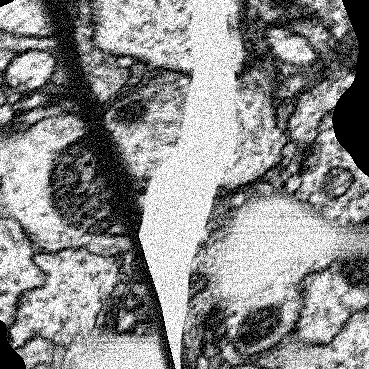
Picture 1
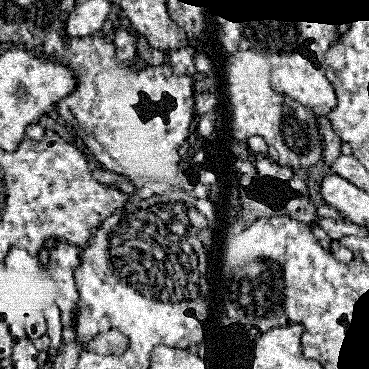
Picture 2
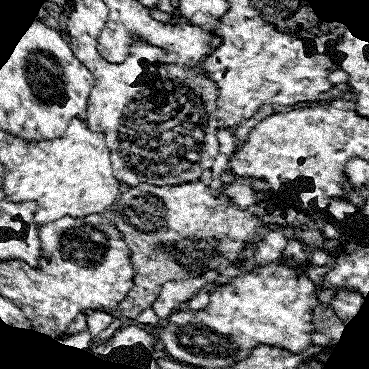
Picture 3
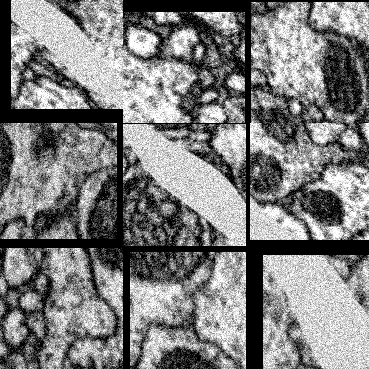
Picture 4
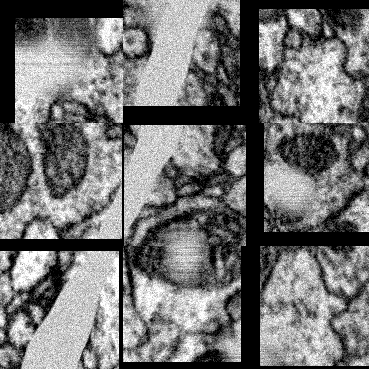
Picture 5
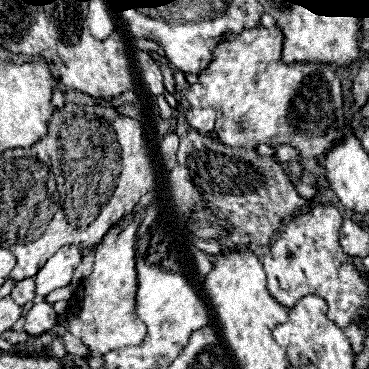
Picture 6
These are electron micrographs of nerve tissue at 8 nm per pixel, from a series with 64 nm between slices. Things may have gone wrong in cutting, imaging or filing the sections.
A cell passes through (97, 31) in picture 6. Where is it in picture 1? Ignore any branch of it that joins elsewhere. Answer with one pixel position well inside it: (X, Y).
(286, 46)

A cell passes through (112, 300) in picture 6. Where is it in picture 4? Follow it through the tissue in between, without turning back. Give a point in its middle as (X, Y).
(73, 310)

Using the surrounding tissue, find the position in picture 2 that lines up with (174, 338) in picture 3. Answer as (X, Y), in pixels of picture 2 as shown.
(304, 150)

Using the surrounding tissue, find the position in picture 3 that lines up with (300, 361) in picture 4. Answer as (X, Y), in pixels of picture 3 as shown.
(7, 201)

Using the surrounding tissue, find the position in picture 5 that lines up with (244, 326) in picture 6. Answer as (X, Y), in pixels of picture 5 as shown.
(302, 317)

